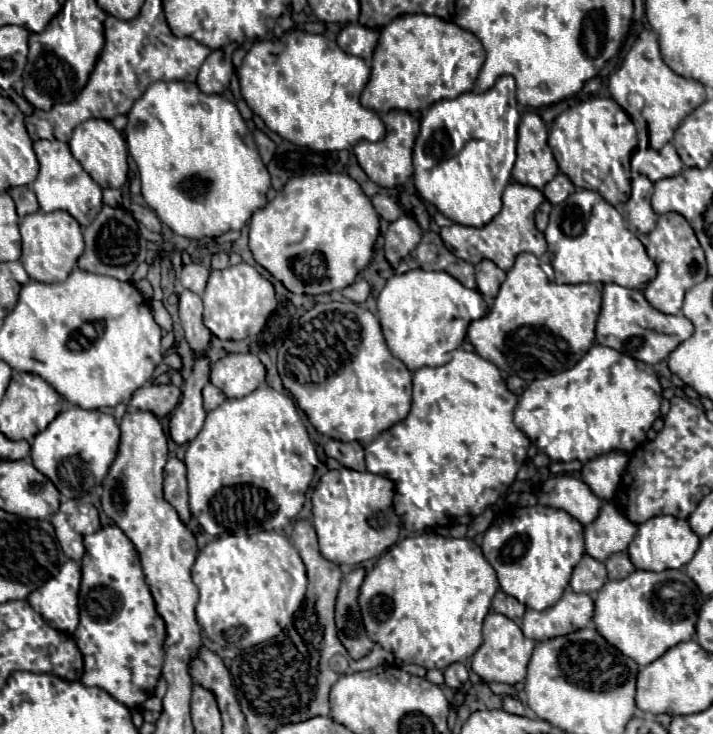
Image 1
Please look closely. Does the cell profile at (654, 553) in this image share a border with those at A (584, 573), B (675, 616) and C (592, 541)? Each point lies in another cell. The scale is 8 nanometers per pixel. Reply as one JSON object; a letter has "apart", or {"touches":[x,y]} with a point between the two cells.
{"A":"apart","B":{"touches":[647,570]},"C":{"touches":[632,538]}}

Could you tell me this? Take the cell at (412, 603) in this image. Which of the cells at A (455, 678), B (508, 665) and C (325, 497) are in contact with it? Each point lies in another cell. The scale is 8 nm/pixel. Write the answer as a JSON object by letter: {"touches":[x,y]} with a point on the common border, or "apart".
{"A":{"touches":[453,662]},"B":{"touches":[482,634]},"C":{"touches":[388,548]}}

